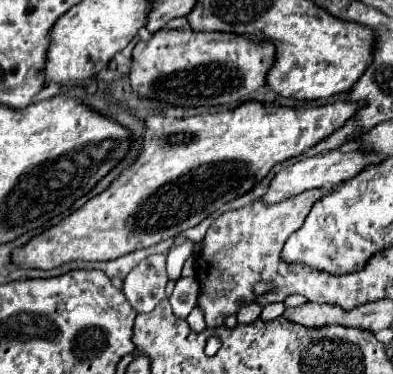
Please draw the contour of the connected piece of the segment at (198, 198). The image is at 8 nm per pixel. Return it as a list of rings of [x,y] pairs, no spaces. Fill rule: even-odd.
[[[246,101],[236,109],[226,109],[212,115],[194,115],[188,119],[150,117],[146,119],[144,151],[140,153],[140,159],[130,165],[104,193],[88,201],[84,209],[78,209],[60,225],[36,235],[24,247],[16,249],[16,261],[36,269],[52,269],[78,259],[112,261],[136,249],[152,247],[168,237],[196,227],[228,201],[248,193],[268,175],[274,165],[312,149],[318,141],[326,139],[350,117],[354,117],[362,105],[364,101],[336,101],[320,107],[280,107],[274,103],[264,105],[260,101]]]

